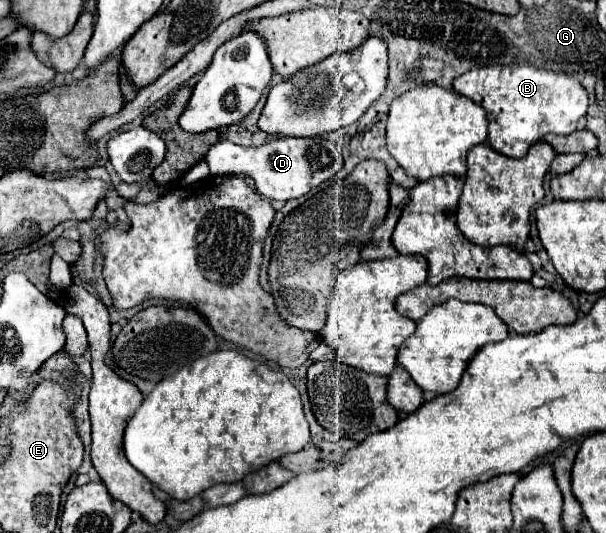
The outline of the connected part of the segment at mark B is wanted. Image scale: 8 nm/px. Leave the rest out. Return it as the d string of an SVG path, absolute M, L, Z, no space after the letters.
M509 64L509 66L487 66L487 68L473 68L459 76L453 82L453 90L473 102L477 102L489 120L489 146L503 156L509 158L523 158L527 150L539 142L545 134L571 134L577 130L577 122L587 112L587 92L583 86L565 74L557 74L551 70L535 68L533 64Z

